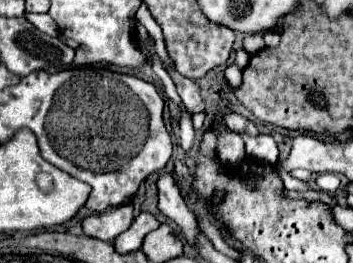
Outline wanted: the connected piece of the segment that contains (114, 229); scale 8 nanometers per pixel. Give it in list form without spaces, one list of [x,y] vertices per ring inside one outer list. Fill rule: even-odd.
[[[124,203],[122,207],[108,209],[98,215],[88,215],[82,219],[82,231],[88,237],[100,239],[100,241],[112,241],[118,237],[122,231],[126,231],[132,223],[132,203]]]

